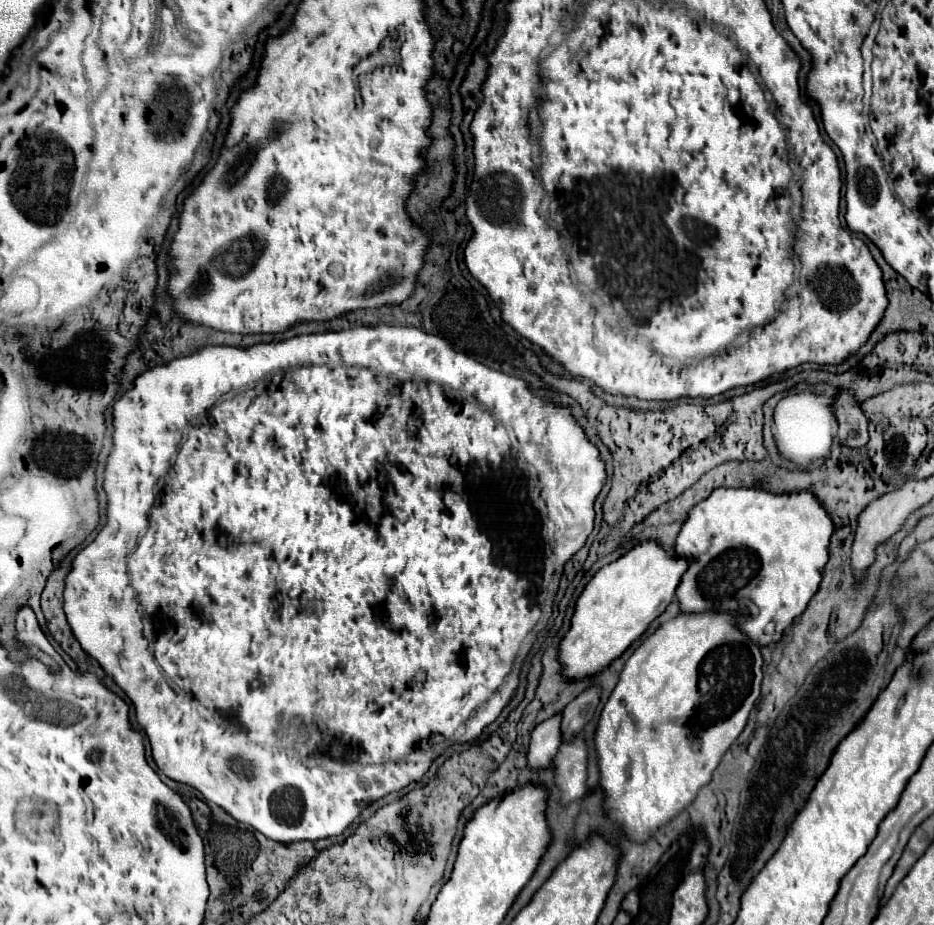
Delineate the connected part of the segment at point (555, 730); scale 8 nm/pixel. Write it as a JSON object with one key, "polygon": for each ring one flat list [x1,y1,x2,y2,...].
{"polygon":[[555,714,531,732,531,746,527,756,529,766,533,770,541,770,549,766,559,746,561,746,561,714]]}

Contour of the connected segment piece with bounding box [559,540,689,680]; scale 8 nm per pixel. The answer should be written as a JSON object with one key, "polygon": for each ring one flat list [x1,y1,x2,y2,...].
{"polygon":[[643,540,635,544,629,552,625,552,619,560,603,566,585,586,583,594,577,600,575,614,571,618,571,630,561,642,559,660,563,664,563,676,569,676,571,680,579,680,583,676,593,676,595,672,609,666,617,656,621,656,645,630,647,626,663,614,663,610,669,606,669,602,675,596,675,590,681,582,681,576,689,568,687,558,677,558,675,554,667,552,659,542,655,540]]}

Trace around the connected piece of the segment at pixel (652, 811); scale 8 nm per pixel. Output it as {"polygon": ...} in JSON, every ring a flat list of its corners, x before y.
{"polygon":[[681,612,673,620,663,622,651,636,647,636,641,646,631,654,631,658,625,662,625,668,619,676,619,682,609,698,609,702,603,708,597,732,595,732,595,750,599,756,599,768,601,768,601,786,605,790,605,808,609,810,609,818,619,822,623,826,623,832,637,842,647,840,659,826,667,824,671,818,675,818,681,810,685,810,691,800,697,796,699,788,705,786,711,780,713,770,721,762,723,754,727,748,737,740,737,736,743,732,749,712,751,712,751,702,757,702,759,698,759,688,761,688,761,666,763,666,763,656,761,656,761,646,755,644,749,636,745,636,739,626,737,626,737,612,699,612,699,614,687,614]]}

